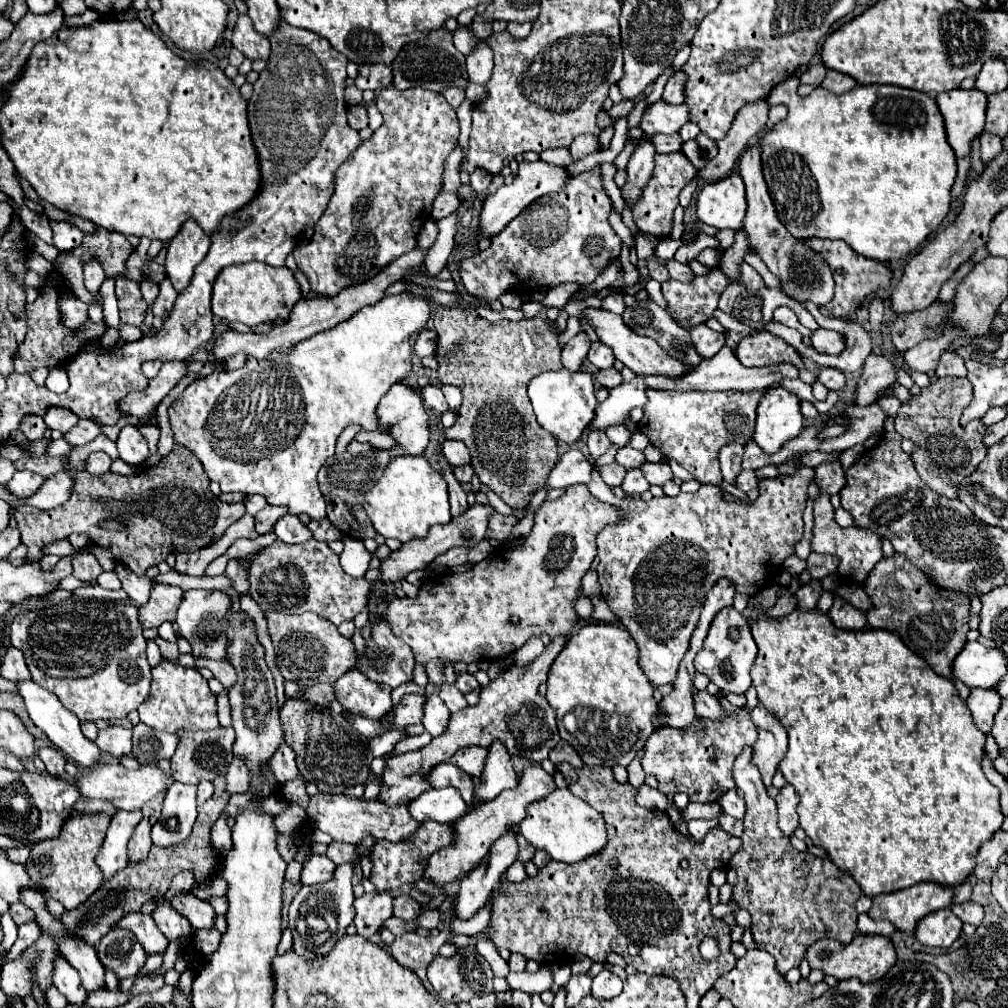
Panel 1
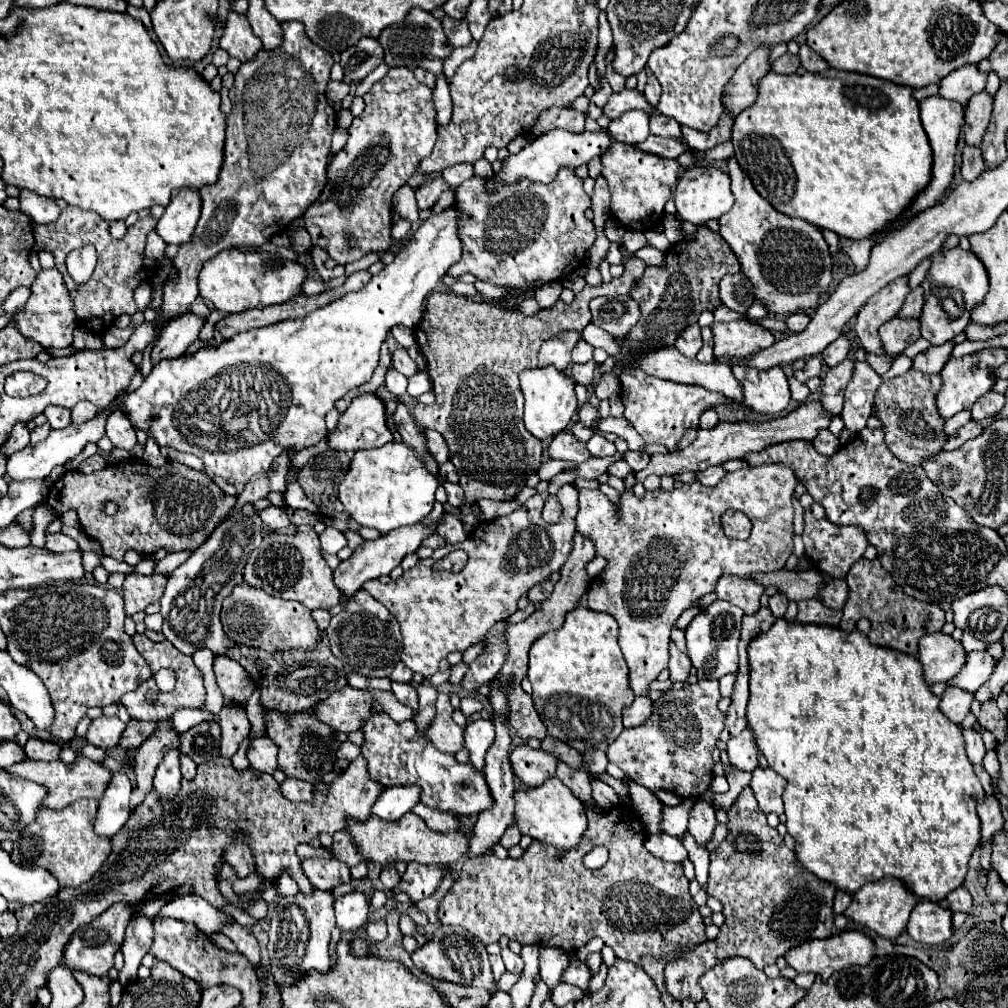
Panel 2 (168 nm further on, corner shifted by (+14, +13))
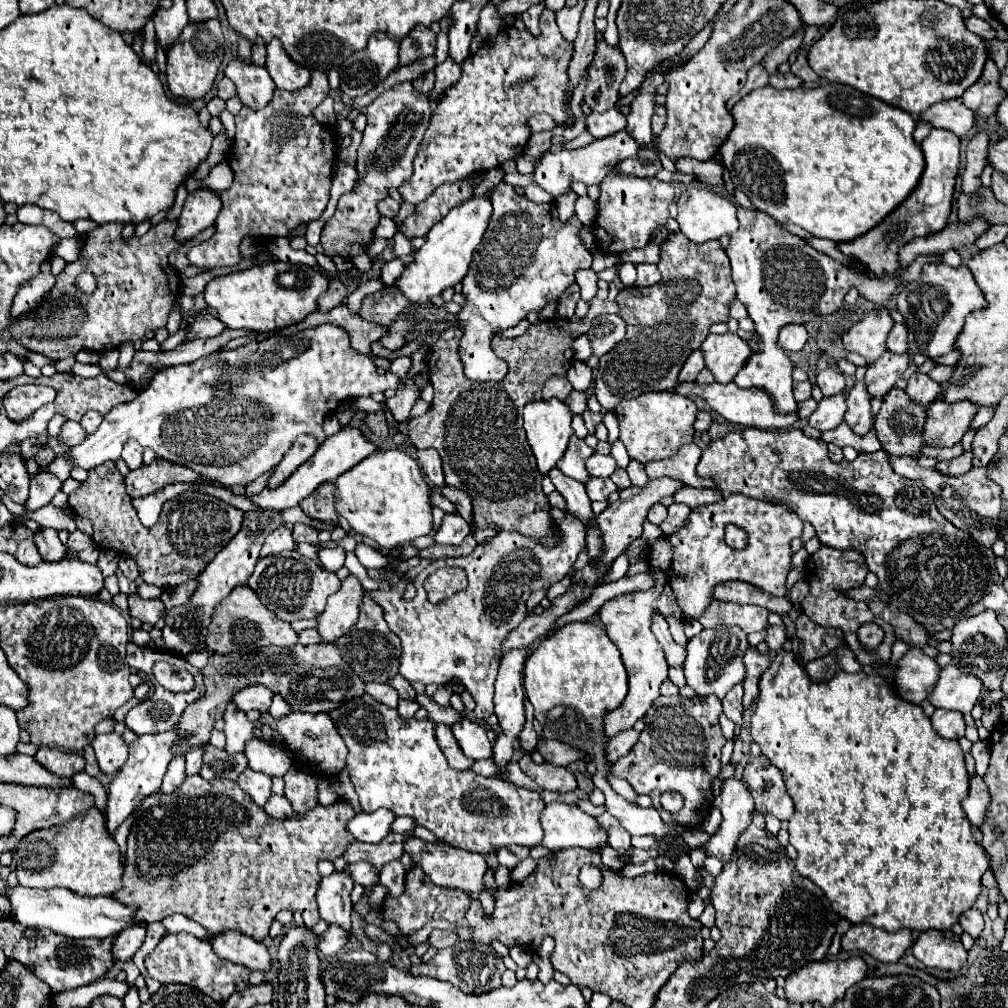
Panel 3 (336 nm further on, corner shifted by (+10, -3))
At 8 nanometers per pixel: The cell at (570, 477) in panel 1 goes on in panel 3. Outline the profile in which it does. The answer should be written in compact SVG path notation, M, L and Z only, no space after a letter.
M572 436L568 448L566 448L564 456L562 456L562 460L558 462L558 468L560 468L566 476L570 476L570 478L580 480L580 482L586 482L588 476L590 476L588 470L586 470L586 460L588 460L588 456L592 456L592 454L594 454L594 450L588 448L582 438Z

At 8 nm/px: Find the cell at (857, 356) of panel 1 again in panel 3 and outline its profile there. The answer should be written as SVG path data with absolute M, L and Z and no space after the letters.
M834 366L822 370L818 376L816 376L816 383L820 386L820 390L822 390L824 396L840 394L840 392L844 390L844 386L846 386L846 384L844 384L844 374L842 374L838 368L834 368Z

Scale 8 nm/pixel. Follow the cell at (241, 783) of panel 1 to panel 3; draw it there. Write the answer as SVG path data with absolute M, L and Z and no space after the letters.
M232 704L224 712L224 734L226 734L226 752L228 754L238 754L244 752L244 746L254 740L254 724L248 720L248 716L234 708Z

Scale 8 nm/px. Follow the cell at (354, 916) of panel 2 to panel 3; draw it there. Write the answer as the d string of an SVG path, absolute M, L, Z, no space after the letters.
M330 926L322 936L318 936L318 950L322 956L334 956L350 942L350 934L340 926Z

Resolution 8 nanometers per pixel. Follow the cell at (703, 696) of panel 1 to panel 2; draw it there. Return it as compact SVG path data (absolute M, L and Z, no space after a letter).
M670 642L670 662L668 662L670 680L672 682L676 682L676 680L678 682L686 682L690 668L692 668L692 664L690 664L688 656L684 652L680 652L674 642Z

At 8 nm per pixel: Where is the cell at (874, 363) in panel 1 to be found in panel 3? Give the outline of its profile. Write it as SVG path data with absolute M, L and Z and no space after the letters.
M834 394L834 396L822 398L818 402L818 408L808 418L808 424L820 432L834 430L836 426L840 426L844 422L844 412L846 412L846 396Z

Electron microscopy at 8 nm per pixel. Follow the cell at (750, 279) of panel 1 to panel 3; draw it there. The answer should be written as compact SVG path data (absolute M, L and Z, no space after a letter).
M670 234L662 242L662 258L658 262L662 280L648 288L624 288L618 294L620 316L626 320L626 344L618 344L618 348L610 350L600 358L598 378L594 380L594 396L606 412L614 412L616 404L624 398L638 398L644 392L652 390L674 390L678 384L678 372L684 360L700 348L704 338L708 336L708 328L714 322L728 322L728 304L736 296L736 288L732 282L732 270L728 256L718 240L694 244L686 240L682 234Z

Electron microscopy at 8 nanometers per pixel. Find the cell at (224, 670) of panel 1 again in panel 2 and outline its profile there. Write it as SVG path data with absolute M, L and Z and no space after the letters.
M226 656L214 658L214 674L226 700L246 702L256 692L256 684L252 676L238 662Z

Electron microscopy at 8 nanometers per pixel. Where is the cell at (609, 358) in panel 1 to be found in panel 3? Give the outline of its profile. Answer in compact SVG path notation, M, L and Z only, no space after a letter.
M576 360L568 370L568 380L574 386L574 390L588 390L592 384L592 368L580 360Z

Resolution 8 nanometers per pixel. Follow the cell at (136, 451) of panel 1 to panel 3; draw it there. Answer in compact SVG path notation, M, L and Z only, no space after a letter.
M128 440L122 450L122 460L128 464L130 470L140 468L142 466L142 446L136 440Z

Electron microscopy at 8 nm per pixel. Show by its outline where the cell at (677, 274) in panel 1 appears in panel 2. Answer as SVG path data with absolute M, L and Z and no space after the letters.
M644 246L636 254L640 256L642 262L646 262L646 266L662 266L664 264L664 252L660 252L652 246Z

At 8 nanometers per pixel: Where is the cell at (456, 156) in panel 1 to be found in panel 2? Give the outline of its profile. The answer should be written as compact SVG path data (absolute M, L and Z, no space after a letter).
M444 74L436 76L436 86L432 90L434 94L434 108L436 108L436 120L438 124L448 124L452 116L452 102L450 102L450 90L448 90L448 80Z

